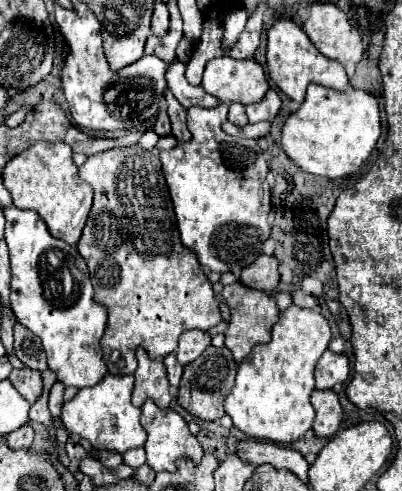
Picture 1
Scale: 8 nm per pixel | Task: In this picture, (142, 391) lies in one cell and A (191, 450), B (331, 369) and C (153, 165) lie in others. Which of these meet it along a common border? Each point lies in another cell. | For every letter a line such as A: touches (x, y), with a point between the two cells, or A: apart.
A: touches (155, 403)
B: apart
C: touches (147, 353)

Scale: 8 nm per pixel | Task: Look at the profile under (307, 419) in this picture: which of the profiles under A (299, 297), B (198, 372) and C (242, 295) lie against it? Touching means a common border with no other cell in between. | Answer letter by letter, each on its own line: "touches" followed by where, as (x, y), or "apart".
A: touches (304, 307)
B: touches (231, 388)
C: touches (263, 343)

